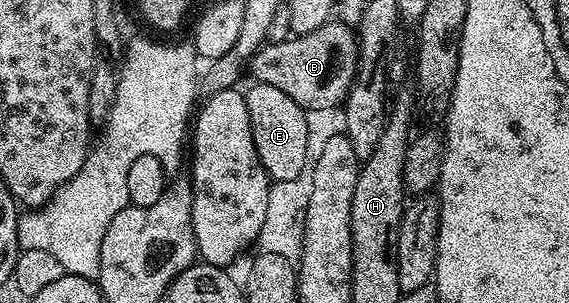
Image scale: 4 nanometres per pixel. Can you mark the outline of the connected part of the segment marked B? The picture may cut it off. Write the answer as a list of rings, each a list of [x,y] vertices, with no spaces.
[[[332,21],[321,25],[321,29],[313,29],[313,33],[304,35],[295,35],[285,41],[270,41],[260,47],[257,54],[251,59],[249,64],[250,78],[257,83],[273,85],[281,89],[281,93],[289,93],[297,105],[301,105],[303,110],[308,113],[314,111],[331,111],[340,106],[343,100],[347,98],[351,82],[355,79],[355,70],[359,64],[359,41],[354,30],[351,31],[343,23]]]

